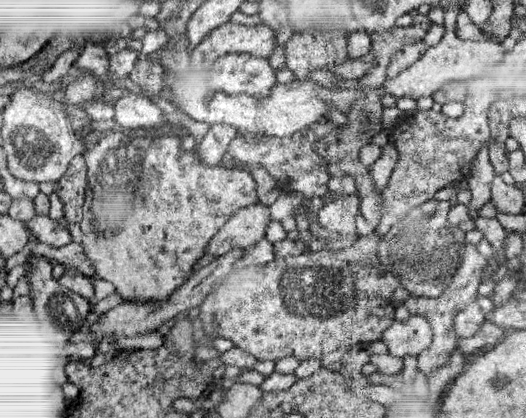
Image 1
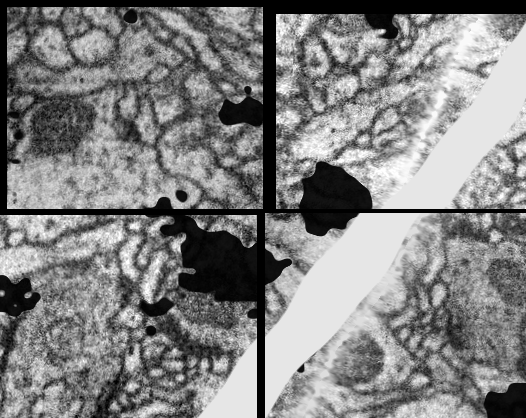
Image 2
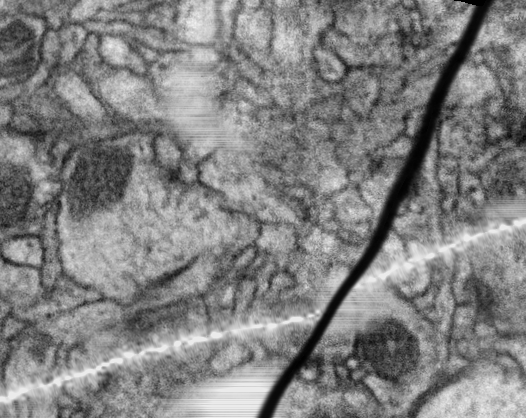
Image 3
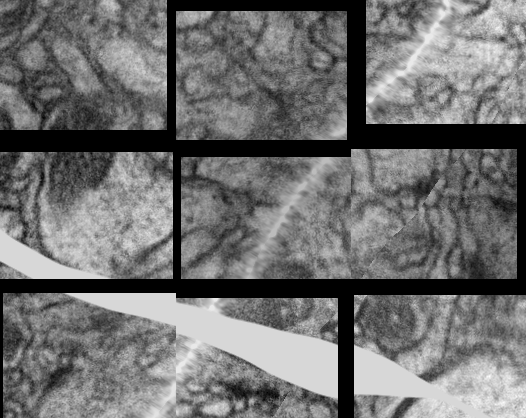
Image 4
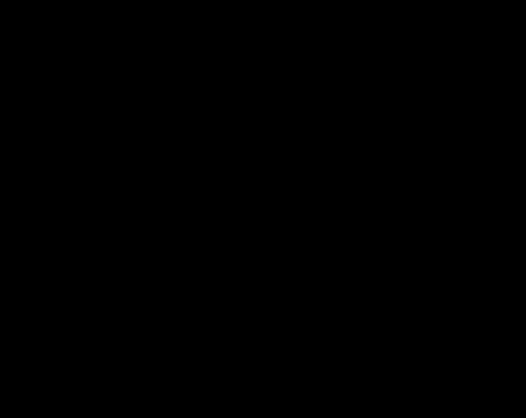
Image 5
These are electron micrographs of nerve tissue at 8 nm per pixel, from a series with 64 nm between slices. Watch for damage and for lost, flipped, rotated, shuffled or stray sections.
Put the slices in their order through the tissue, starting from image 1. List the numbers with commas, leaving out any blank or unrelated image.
1, 4, 3, 2

